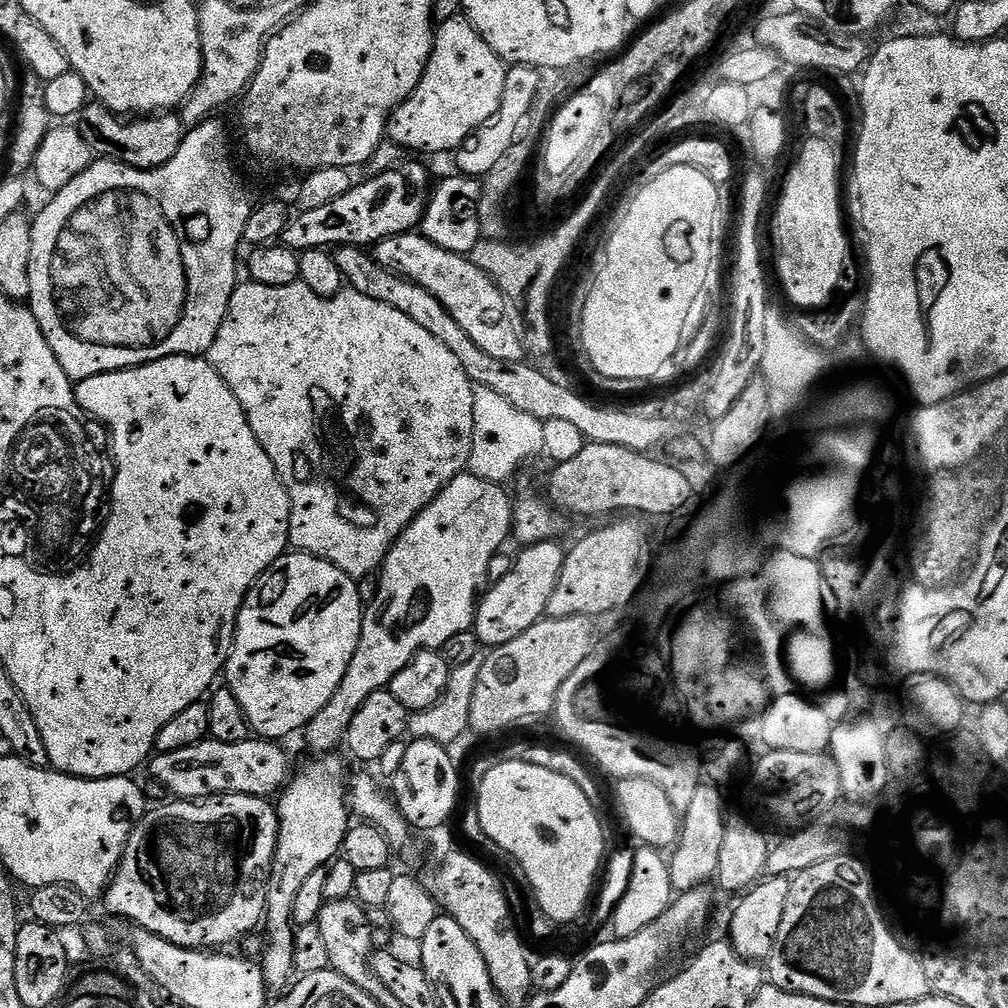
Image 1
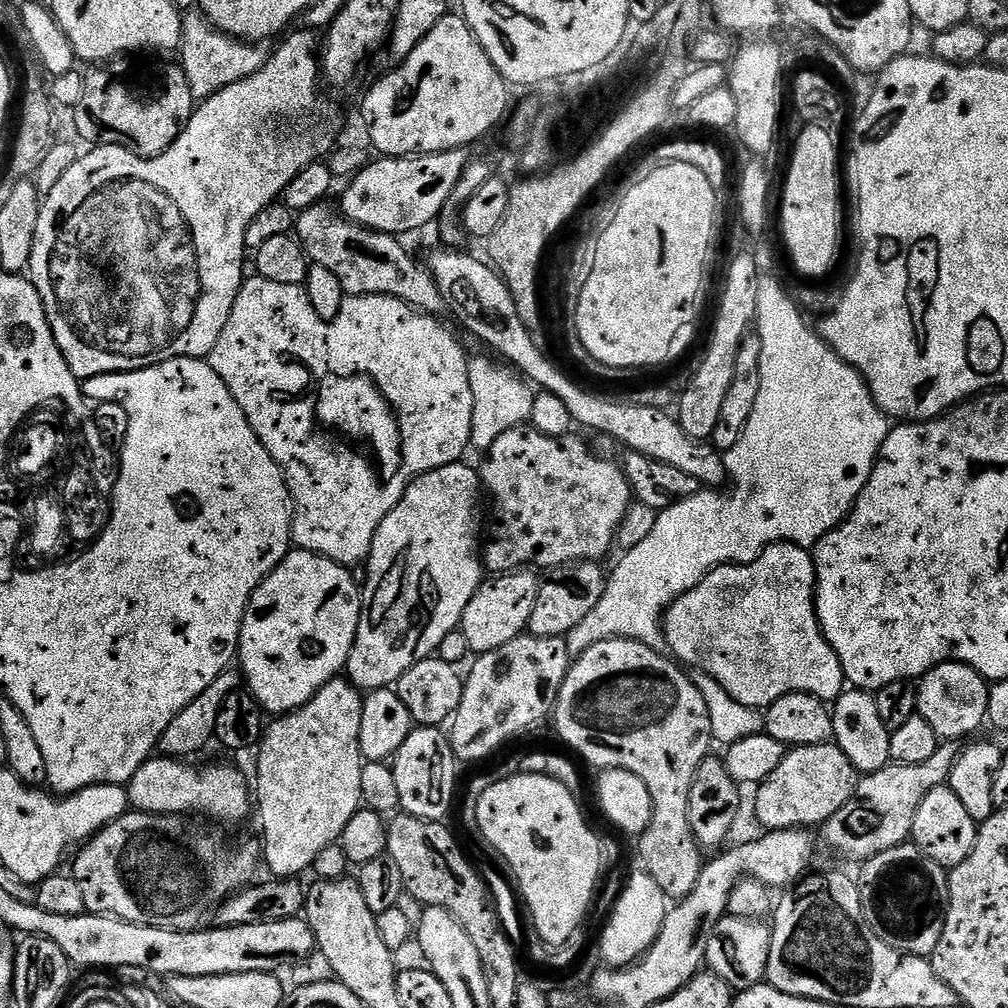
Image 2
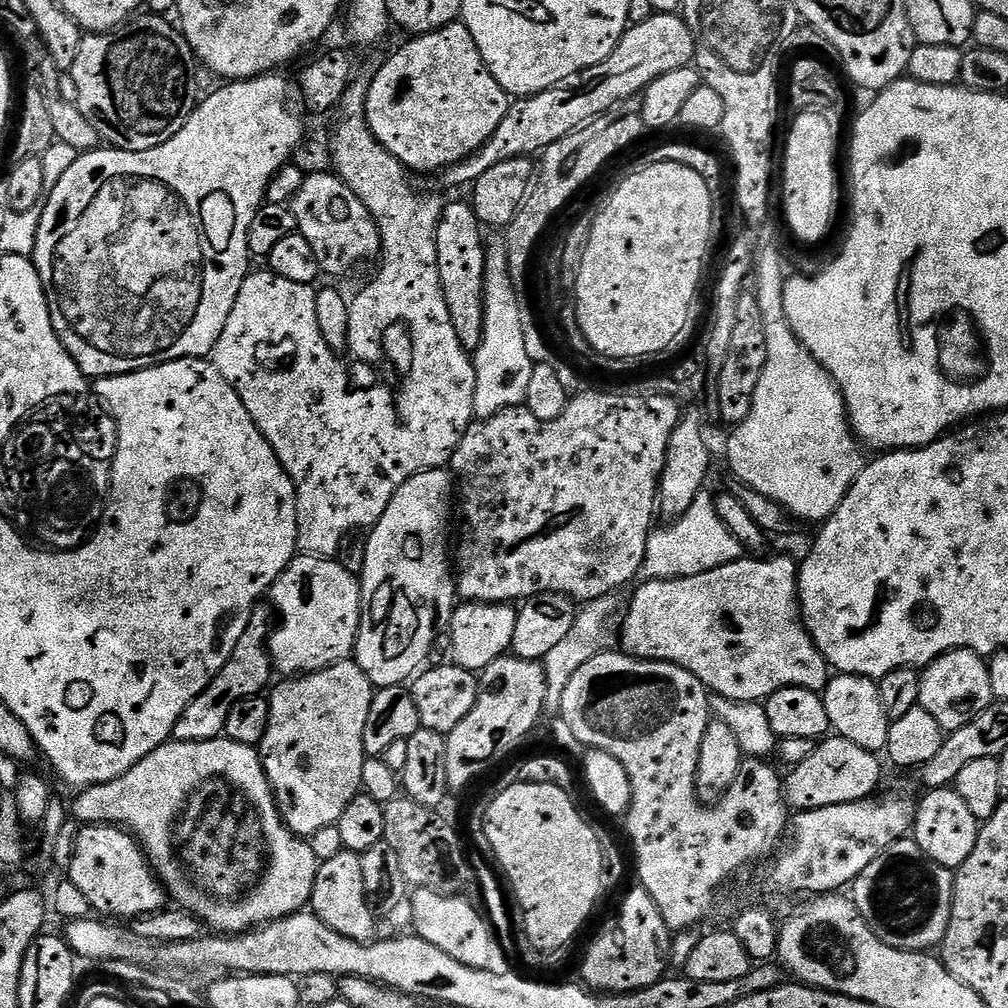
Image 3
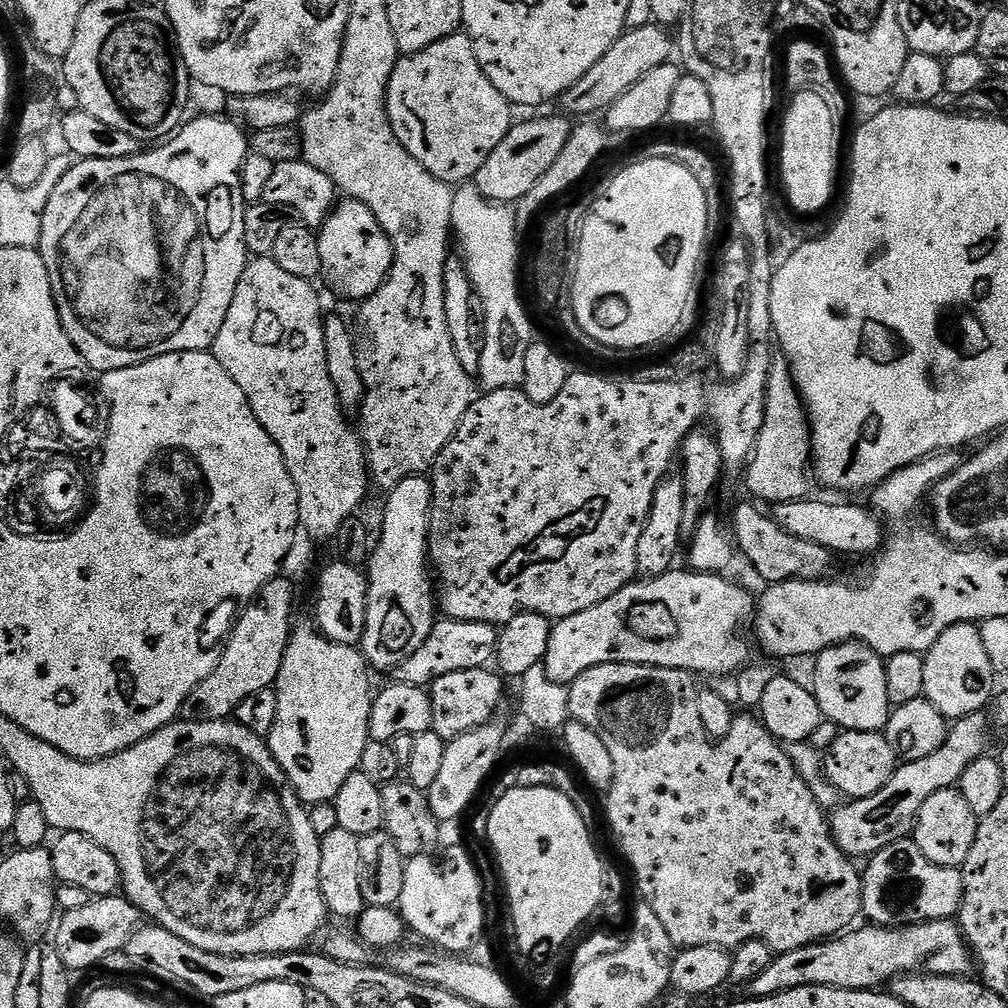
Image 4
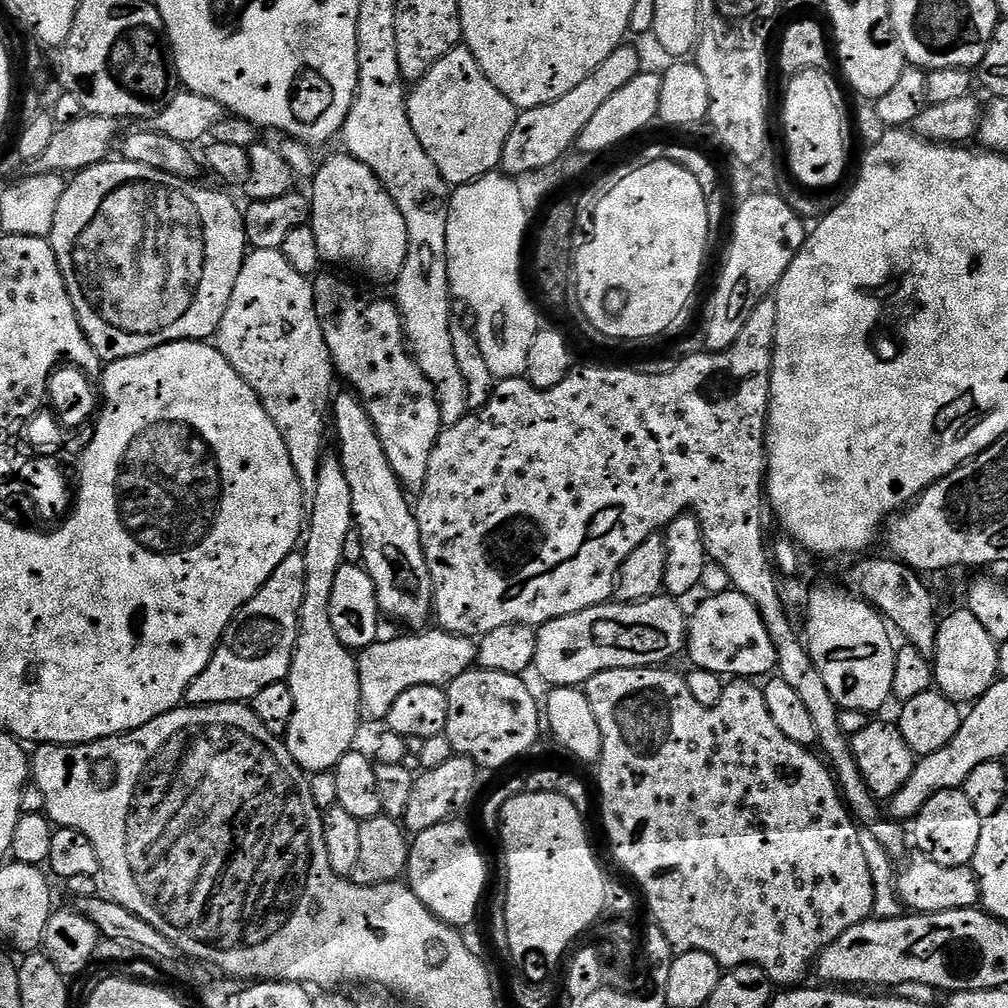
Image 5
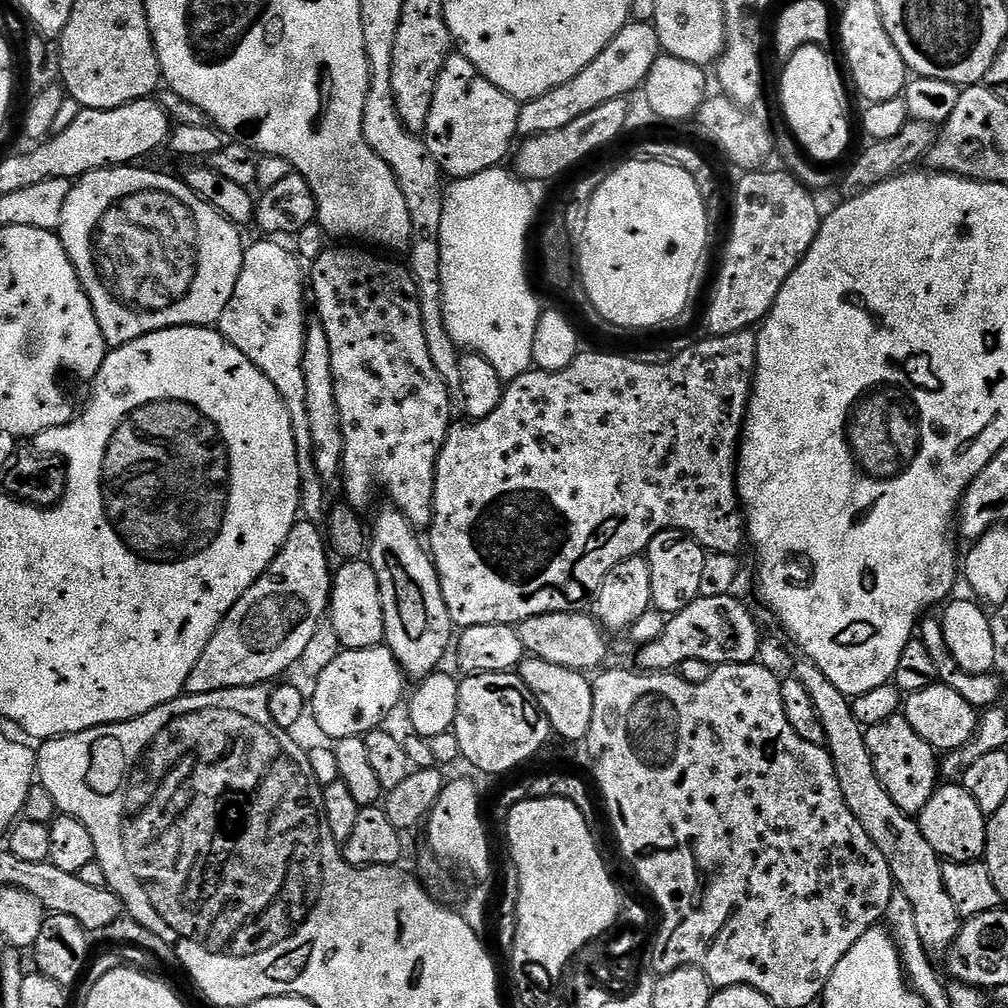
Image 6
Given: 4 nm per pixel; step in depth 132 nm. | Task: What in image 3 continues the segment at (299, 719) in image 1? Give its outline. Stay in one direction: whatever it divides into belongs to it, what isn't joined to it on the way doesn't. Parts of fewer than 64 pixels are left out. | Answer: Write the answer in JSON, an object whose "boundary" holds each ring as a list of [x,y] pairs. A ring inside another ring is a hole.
{"boundary":[[[297,554],[286,570],[273,582],[270,589],[271,607],[280,611],[280,625],[271,629],[268,652],[272,655],[272,667],[277,673],[291,678],[305,672],[317,672],[339,660],[347,660],[356,651],[356,635],[360,629],[360,581],[357,573],[343,568],[339,559],[326,556]]]}

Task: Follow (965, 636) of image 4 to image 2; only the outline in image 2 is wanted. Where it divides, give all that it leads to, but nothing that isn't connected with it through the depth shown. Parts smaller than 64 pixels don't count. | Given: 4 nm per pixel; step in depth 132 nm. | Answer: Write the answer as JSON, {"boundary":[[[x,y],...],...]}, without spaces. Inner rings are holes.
{"boundary":[[[938,664],[919,677],[916,690],[916,711],[930,722],[934,734],[944,742],[960,742],[963,736],[985,727],[988,718],[990,684],[965,664]]]}

